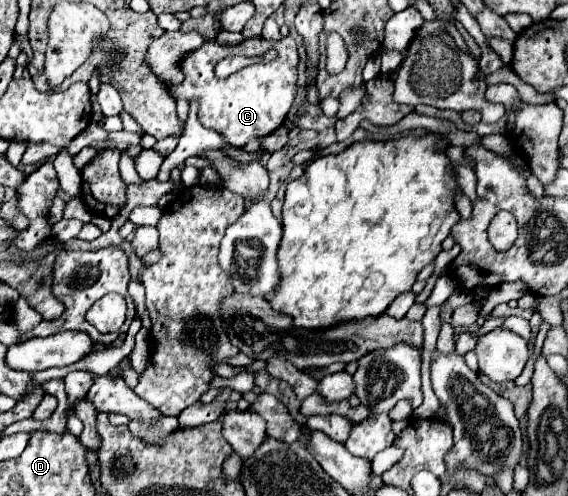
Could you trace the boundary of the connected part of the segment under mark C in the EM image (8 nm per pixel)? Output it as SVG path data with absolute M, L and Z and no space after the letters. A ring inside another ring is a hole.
M262 36L242 40L236 46L220 46L214 40L208 40L198 50L188 52L178 66L184 72L182 84L166 86L174 100L196 100L198 102L198 120L216 132L220 132L232 146L244 146L250 138L262 138L274 132L286 118L292 100L296 96L296 78L298 78L298 44L294 36L282 38L278 42L268 42ZM274 48L278 52L276 62L252 64L232 76L218 80L214 76L216 64L226 56L260 56L266 50Z

